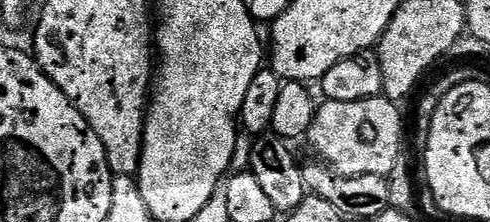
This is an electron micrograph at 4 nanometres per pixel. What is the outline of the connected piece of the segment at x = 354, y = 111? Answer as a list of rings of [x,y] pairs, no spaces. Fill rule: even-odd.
[[[384,95],[359,102],[325,100],[318,107],[313,119],[313,125],[307,137],[308,143],[313,143],[314,150],[318,152],[314,153],[341,176],[388,177],[395,162],[403,154],[403,148],[401,148],[401,112],[397,108],[400,107]]]

